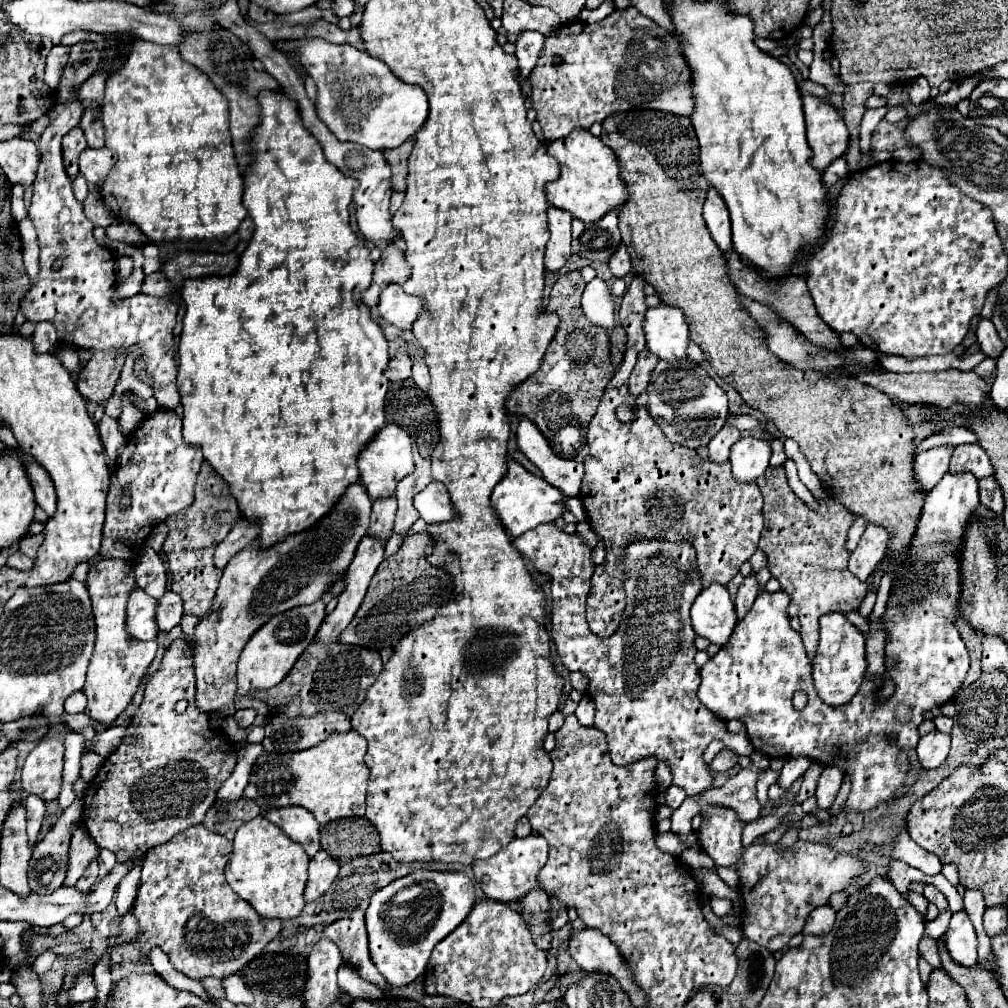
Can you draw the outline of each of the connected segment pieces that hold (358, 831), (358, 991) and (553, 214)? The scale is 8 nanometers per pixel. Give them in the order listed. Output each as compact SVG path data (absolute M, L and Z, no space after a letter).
M348 817L322 827L322 849L334 859L380 853L380 835L366 817Z
M342 965L338 971L339 987L346 993L352 995L354 999L382 999L382 993L378 991L378 987L368 985L366 981L362 981L356 971L350 965Z
M550 207L548 209L548 225L550 225L550 241L546 243L544 263L548 271L558 271L572 257L572 215Z

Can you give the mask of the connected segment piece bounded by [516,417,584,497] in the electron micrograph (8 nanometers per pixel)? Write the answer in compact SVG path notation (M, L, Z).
M524 417L520 419L516 439L520 451L542 471L542 477L550 485L554 485L568 497L580 495L580 481L584 475L582 463L576 463L574 459L558 457L548 445L548 441L544 441L540 429Z

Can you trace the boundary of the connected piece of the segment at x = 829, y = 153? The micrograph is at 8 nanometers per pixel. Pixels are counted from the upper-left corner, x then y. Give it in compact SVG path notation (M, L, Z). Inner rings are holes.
M804 95L802 101L808 145L814 153L810 163L816 169L824 171L836 157L846 155L850 133L840 113L828 101L814 95Z

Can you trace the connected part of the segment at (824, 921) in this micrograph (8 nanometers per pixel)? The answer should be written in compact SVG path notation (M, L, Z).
M818 907L810 913L806 927L804 927L804 935L828 935L832 925L836 921L836 911L832 907Z

